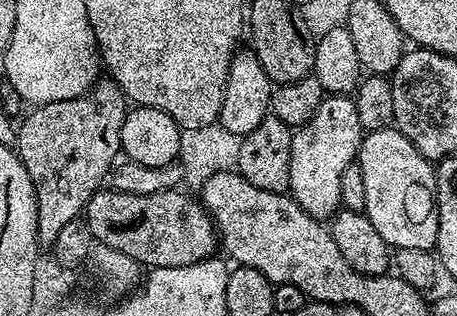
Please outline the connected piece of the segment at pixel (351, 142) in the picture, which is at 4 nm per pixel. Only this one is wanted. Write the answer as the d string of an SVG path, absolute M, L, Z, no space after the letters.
M347 94L324 95L317 114L292 135L289 195L315 220L330 221L340 211L341 174L356 163L364 135L361 118L357 118L357 106Z

